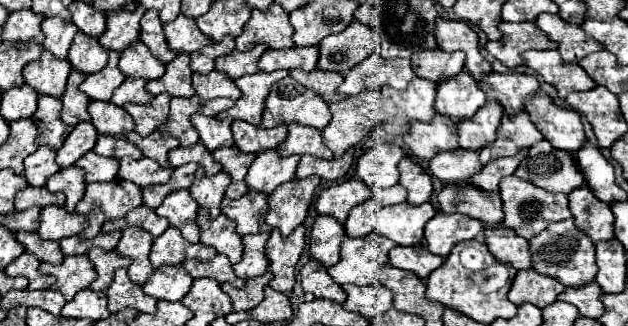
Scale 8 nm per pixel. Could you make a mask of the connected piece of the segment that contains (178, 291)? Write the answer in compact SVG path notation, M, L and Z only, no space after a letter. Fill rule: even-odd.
M165 265L151 273L151 279L143 285L143 291L155 299L181 301L191 289L193 279L183 265Z

